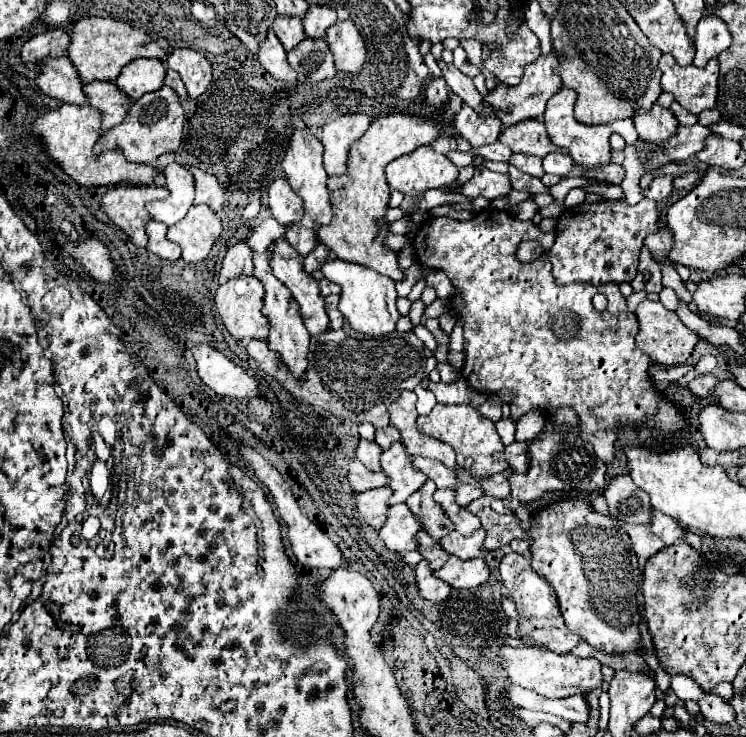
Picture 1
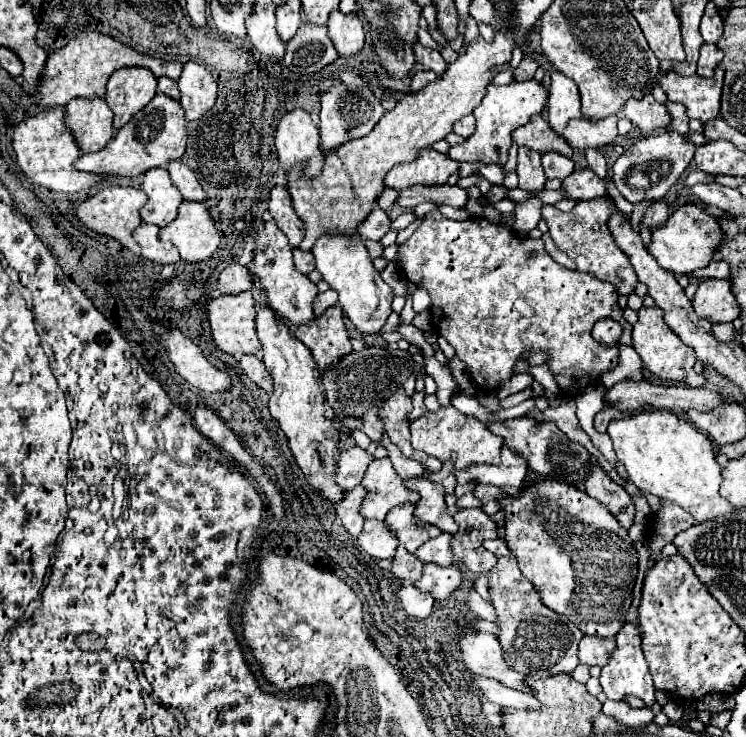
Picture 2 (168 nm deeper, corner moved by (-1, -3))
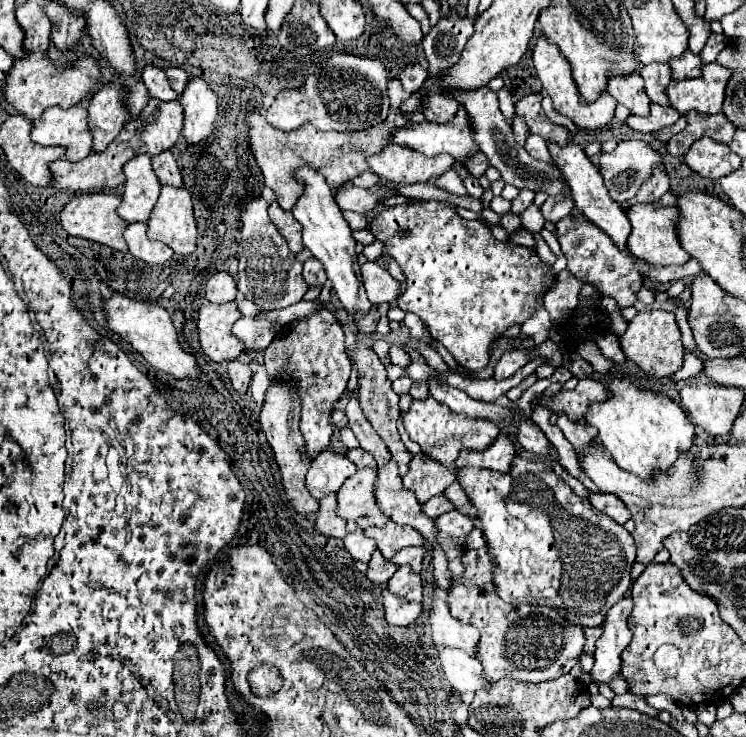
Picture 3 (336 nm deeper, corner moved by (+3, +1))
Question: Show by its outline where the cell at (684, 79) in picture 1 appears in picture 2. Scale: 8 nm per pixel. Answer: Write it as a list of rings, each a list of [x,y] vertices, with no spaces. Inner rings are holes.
[[[715,70],[715,76],[677,76],[675,72],[667,72],[661,78],[661,88],[665,90],[671,102],[681,102],[687,108],[689,118],[697,118],[701,122],[709,122],[719,116],[721,106],[721,86],[723,72]]]

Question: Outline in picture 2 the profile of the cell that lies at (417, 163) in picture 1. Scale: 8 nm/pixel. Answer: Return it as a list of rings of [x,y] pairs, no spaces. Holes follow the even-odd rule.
[[[425,148],[417,154],[413,162],[403,162],[393,166],[383,178],[385,186],[393,190],[405,190],[415,184],[445,184],[451,174],[459,170],[459,162],[451,160],[447,154]]]

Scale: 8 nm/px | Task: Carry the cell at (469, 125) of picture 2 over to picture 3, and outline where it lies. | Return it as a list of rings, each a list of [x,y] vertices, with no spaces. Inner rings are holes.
[[[433,92],[433,96],[429,96],[429,100],[425,100],[425,116],[429,122],[437,122],[437,124],[447,124],[449,120],[455,118],[459,110],[457,100],[449,100],[449,96],[443,96],[439,92]]]

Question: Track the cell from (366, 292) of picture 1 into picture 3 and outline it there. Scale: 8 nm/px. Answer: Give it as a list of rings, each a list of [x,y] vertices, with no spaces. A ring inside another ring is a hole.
[[[301,168],[295,172],[297,180],[301,180],[305,184],[305,192],[299,198],[299,202],[293,208],[293,216],[301,222],[303,226],[303,244],[305,248],[311,250],[311,254],[323,264],[325,272],[327,272],[327,280],[331,282],[339,302],[345,306],[345,310],[349,314],[357,314],[357,312],[369,312],[375,304],[365,296],[365,288],[361,278],[357,276],[355,270],[359,270],[357,264],[357,252],[355,252],[355,238],[353,238],[353,230],[349,228],[349,224],[345,222],[331,188],[327,186],[325,178],[315,172],[313,168]]]

